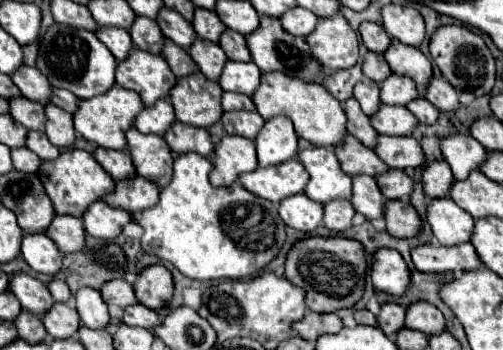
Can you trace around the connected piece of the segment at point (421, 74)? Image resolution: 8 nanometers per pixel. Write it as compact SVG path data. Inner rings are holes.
M391 40L391 46L385 52L385 60L389 62L393 74L409 76L411 80L415 80L419 96L427 94L429 80L433 78L433 66L419 48L401 46L401 42Z

